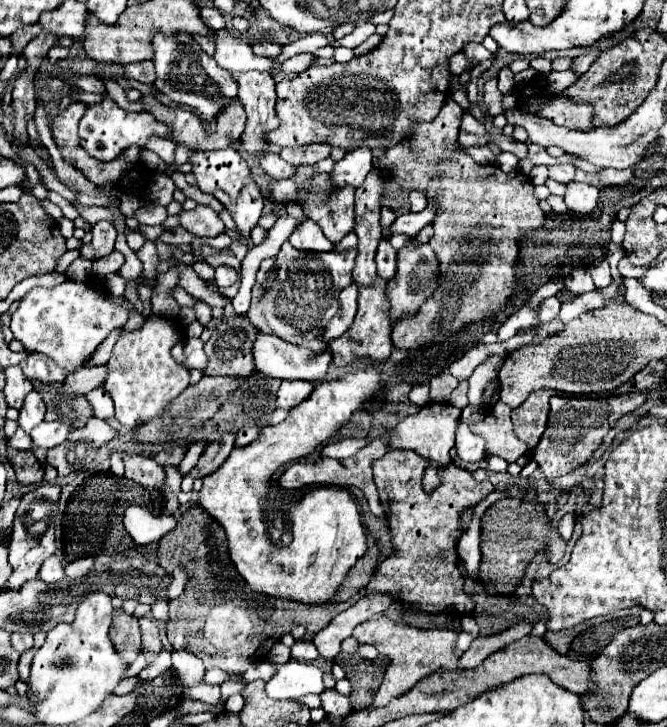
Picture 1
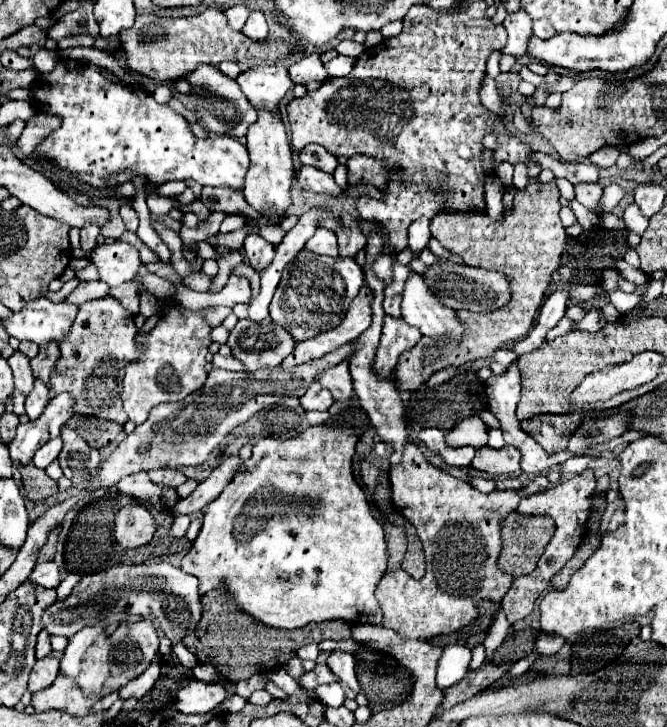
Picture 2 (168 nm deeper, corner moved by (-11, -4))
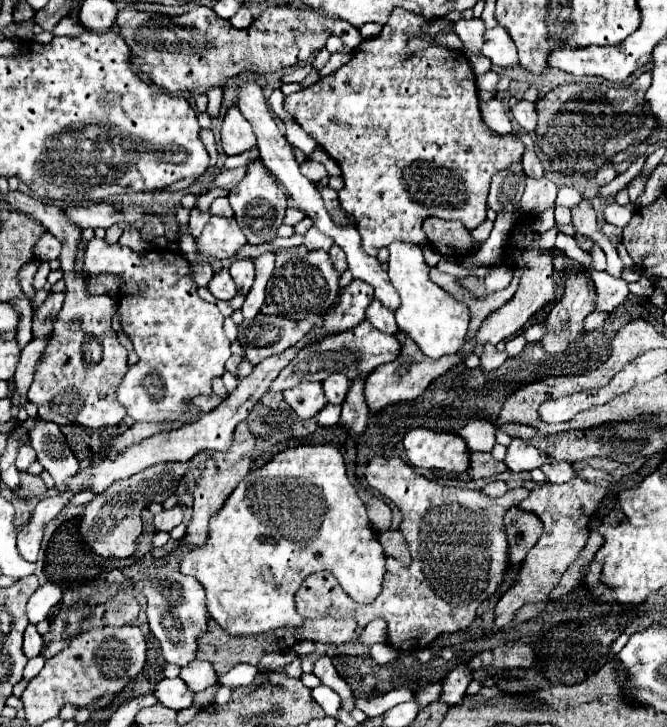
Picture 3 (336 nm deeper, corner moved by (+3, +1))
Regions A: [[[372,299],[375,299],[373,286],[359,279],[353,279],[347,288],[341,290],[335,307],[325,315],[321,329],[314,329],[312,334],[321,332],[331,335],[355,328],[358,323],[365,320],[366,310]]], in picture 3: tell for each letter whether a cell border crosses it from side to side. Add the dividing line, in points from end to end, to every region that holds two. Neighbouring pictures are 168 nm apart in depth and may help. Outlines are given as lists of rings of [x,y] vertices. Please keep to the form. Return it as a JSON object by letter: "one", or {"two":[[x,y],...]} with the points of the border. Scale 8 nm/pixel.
{"A":"one"}

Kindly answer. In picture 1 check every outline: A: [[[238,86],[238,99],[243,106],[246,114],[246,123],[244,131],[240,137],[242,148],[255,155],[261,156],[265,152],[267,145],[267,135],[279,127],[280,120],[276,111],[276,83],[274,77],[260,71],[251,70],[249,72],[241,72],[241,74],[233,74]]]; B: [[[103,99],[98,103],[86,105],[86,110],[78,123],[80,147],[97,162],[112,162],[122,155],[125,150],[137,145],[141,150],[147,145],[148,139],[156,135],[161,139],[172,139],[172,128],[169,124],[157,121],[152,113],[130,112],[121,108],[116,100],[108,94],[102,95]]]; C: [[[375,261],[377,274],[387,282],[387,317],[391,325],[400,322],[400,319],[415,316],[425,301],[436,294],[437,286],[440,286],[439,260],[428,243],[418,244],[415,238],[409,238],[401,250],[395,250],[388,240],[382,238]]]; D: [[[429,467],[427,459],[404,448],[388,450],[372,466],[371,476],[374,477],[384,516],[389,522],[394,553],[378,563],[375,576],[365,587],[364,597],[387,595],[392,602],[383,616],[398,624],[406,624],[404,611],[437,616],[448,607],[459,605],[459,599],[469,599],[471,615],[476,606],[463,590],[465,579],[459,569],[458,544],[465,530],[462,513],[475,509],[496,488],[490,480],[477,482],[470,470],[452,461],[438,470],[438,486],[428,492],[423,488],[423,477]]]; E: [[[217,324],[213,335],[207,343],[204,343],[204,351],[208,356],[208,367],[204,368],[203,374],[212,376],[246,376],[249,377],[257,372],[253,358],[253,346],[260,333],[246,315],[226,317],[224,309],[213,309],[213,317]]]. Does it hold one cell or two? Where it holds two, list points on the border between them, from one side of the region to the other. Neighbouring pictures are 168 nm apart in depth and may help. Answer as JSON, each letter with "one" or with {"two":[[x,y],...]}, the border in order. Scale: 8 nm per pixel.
{"A":"one","B":"one","C":{"two":[[398,250],[395,275],[387,282]]},"D":"one","E":"one"}

